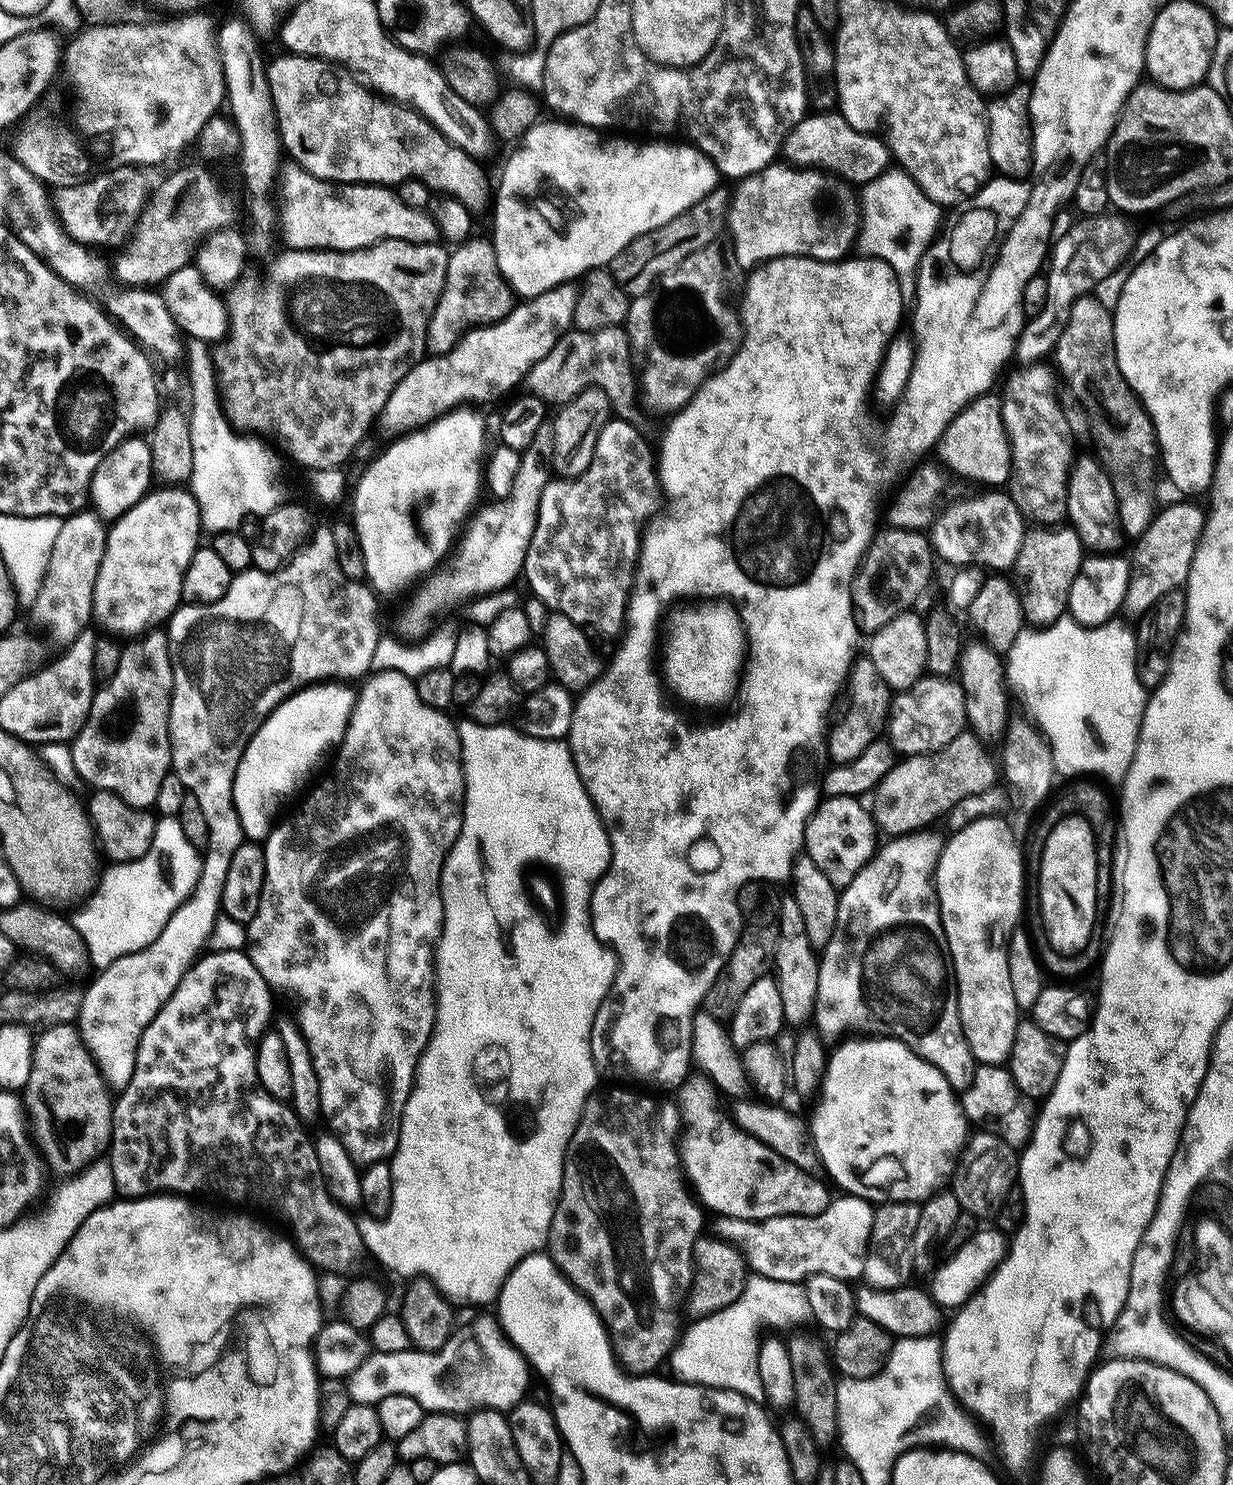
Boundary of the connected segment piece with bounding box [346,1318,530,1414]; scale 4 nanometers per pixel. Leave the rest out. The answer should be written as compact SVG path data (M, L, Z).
M480 1318L471 1325L472 1344L476 1348L439 1348L437 1352L409 1350L398 1354L373 1351L366 1362L347 1377L353 1401L375 1406L390 1394L415 1398L430 1412L471 1414L483 1408L507 1413L525 1399L530 1369L520 1352L505 1338L495 1319Z

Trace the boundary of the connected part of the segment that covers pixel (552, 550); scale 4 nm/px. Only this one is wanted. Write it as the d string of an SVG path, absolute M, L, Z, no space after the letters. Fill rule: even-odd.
M609 419L602 434L598 434L598 446L590 466L577 476L549 480L542 490L536 524L524 559L522 576L528 579L528 588L532 591L529 593L535 599L541 600L552 612L560 612L570 622L604 636L619 637L626 627L628 599L632 597L632 582L636 579L644 520L651 521L657 515L655 512L662 508L662 489L654 467L654 452L648 449L636 426L631 420Z

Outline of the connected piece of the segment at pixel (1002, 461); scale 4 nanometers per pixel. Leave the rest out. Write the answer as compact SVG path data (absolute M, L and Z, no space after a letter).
M996 394L977 396L967 408L946 426L938 445L939 463L949 473L954 472L976 484L1004 486L1012 479L1012 447L1002 418L1001 397Z

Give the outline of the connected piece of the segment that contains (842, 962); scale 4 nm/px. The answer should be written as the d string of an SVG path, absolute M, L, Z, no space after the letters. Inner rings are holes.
M930 830L909 834L907 836L889 839L888 844L881 843L876 849L876 854L872 860L858 870L854 882L846 886L840 892L840 901L838 902L838 922L834 926L834 934L830 942L822 950L820 956L820 973L818 974L818 994L816 995L816 1011L814 1013L814 1027L821 1037L828 1036L839 1037L846 1034L850 1028L856 1034L871 1034L876 1038L891 1038L901 1040L914 1054L918 1054L930 1066L934 1066L944 1075L946 1082L950 1082L953 1090L963 1090L968 1087L972 1080L972 1073L976 1071L977 1061L972 1059L972 1051L964 1037L962 1022L958 1014L955 995L950 991L950 961L946 955L946 945L942 939L940 930L940 912L936 905L936 890L934 887L934 875L936 871L936 862L940 857L940 851L944 848L945 837L930 833Z

